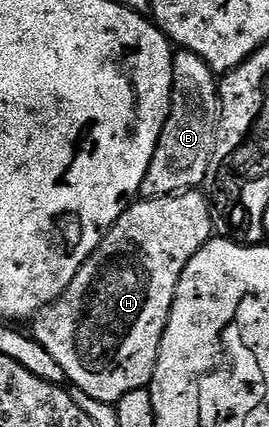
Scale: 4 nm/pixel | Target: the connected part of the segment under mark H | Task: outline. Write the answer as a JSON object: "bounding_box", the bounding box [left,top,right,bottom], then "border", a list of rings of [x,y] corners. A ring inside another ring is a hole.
{"bounding_box":[30,189,214,404],"border":[[[199,189],[136,201],[109,228],[100,247],[81,264],[74,280],[70,280],[60,297],[48,303],[30,322],[32,337],[58,360],[65,379],[69,383],[72,381],[81,390],[81,395],[111,404],[126,392],[151,383],[178,280],[186,264],[214,234],[214,211],[207,193]]]}

